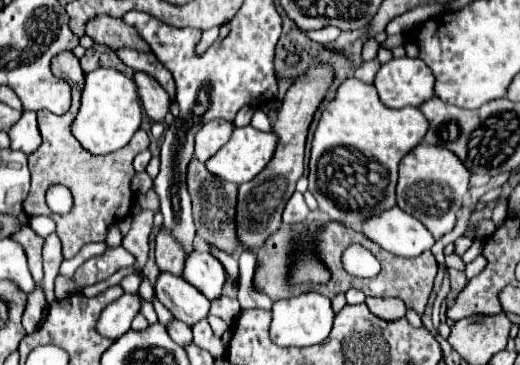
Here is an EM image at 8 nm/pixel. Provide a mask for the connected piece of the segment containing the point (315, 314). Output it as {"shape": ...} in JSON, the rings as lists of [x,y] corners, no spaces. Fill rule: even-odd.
{"shape":[[[304,293],[298,297],[282,299],[272,305],[272,325],[270,325],[270,339],[280,347],[310,347],[322,343],[334,321],[334,311],[330,307],[330,299],[318,293]]]}

